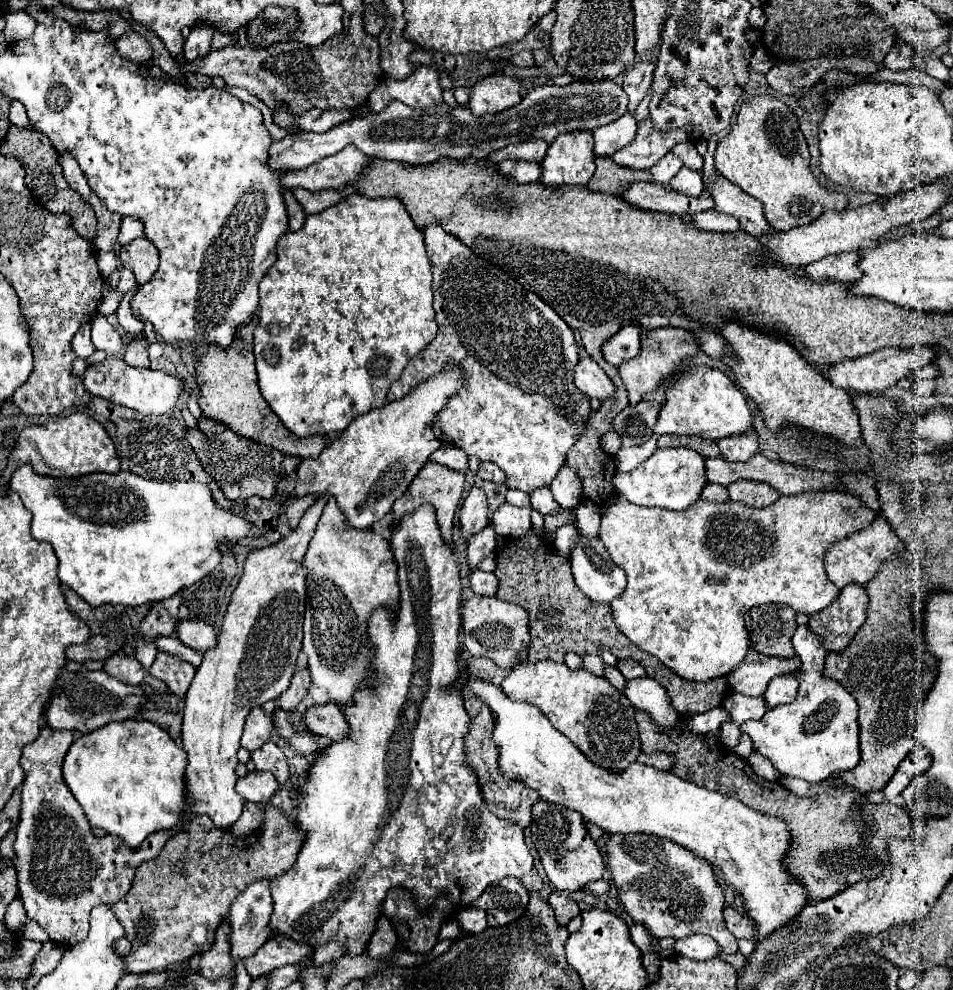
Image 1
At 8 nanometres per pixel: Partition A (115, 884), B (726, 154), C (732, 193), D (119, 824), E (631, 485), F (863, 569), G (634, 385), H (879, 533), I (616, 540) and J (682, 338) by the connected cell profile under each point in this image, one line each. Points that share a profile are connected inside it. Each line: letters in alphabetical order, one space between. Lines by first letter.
A
B
C
D
E
F H
G J
I

